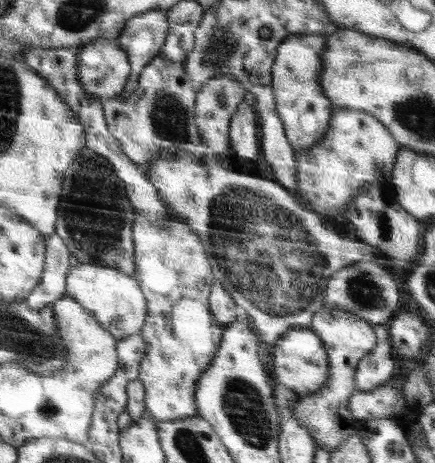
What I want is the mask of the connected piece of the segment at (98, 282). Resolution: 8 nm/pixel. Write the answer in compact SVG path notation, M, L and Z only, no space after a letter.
M93 264L73 266L66 277L66 295L88 309L104 328L116 336L118 341L139 334L145 325L148 307L139 286L133 276L121 273L112 267Z

